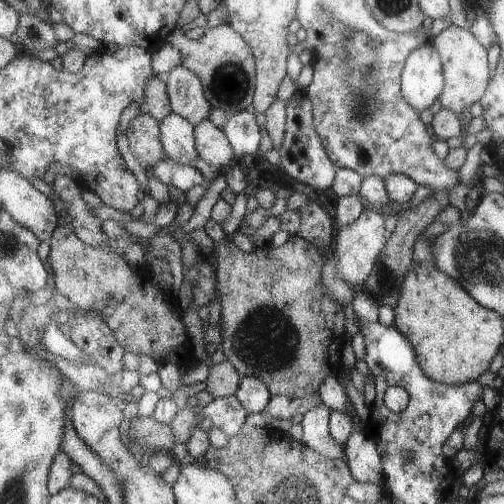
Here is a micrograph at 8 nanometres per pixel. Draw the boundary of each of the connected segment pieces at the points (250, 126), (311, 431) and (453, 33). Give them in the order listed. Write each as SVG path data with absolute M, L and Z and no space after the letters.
M252 109L228 117L223 130L238 158L255 155L260 150L263 127L259 126Z
M324 403L310 409L298 419L302 426L302 441L319 455L326 458L344 458L343 448L334 446L330 439L330 419L332 410Z
M450 25L447 29L443 29L432 43L440 53L445 67L446 88L439 99L442 107L461 114L465 110L469 111L475 102L481 103L492 78L487 48L479 42L479 38L467 28Z

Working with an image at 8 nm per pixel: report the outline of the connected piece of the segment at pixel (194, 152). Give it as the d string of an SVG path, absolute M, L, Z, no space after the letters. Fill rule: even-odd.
M173 112L161 122L160 128L166 155L183 165L195 164L195 160L200 158L195 141L195 125Z

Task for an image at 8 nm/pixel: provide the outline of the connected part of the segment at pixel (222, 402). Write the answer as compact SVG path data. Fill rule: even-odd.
M232 395L215 398L204 407L204 413L210 427L221 430L231 438L243 430L248 411L239 398Z

